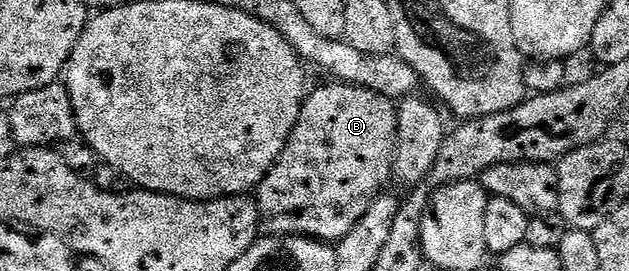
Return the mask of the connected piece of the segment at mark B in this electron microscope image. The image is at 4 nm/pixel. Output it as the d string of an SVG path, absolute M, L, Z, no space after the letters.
M330 83L323 84L320 88L313 89L312 92L310 89L306 93L299 110L299 118L295 122L295 128L291 131L291 137L287 139L287 144L283 147L283 152L280 156L275 159L273 167L267 171L266 176L263 177L263 181L259 183L257 189L257 207L261 213L262 223L267 228L266 231L268 233L278 234L280 237L310 236L324 242L338 242L343 239L345 234L349 234L349 230L353 230L353 226L365 214L365 210L380 191L379 183L383 180L383 172L385 176L385 169L388 167L389 157L393 147L393 137L395 135L395 104L388 96L377 94L368 88L360 88L358 84Z

